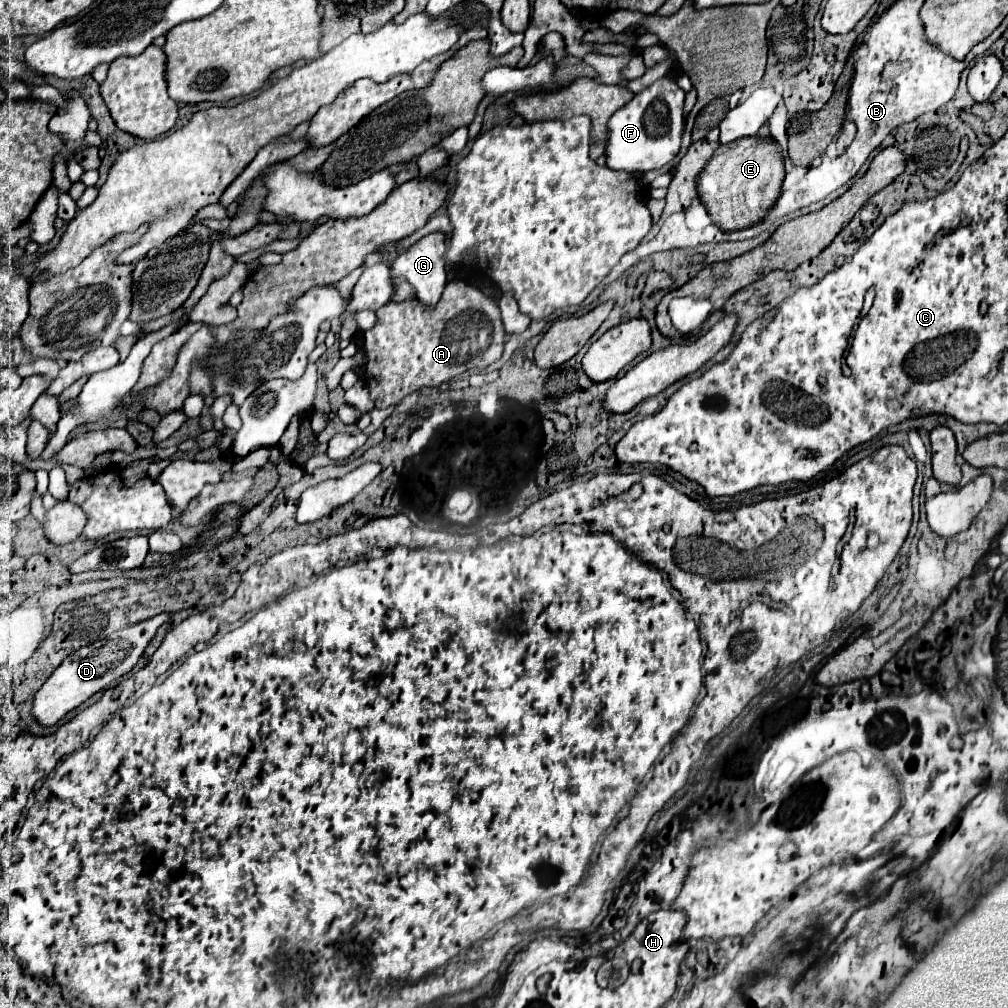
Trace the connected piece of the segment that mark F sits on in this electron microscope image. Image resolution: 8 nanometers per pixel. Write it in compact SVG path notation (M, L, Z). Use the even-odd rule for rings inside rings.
M654 81L642 93L634 95L630 103L618 109L606 131L606 165L618 171L628 171L640 175L650 169L660 169L668 165L680 151L680 141L684 133L684 91L674 81Z

